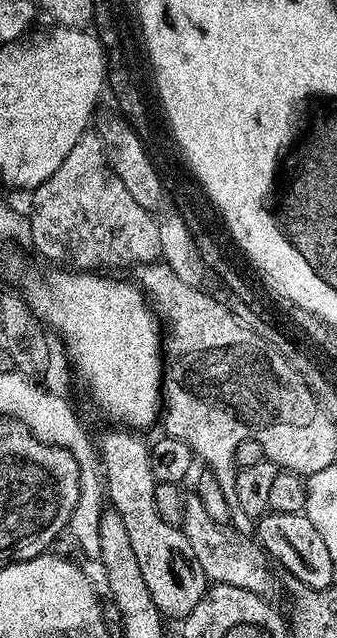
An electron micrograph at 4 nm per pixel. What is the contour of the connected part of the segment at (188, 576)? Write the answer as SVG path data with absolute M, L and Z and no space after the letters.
M113 427L99 441L99 465L103 470L103 489L107 494L108 504L123 519L123 527L127 527L127 539L131 539L131 551L135 551L135 560L139 562L139 575L143 575L143 583L147 583L147 591L151 591L151 599L155 607L166 618L184 619L188 613L203 599L207 588L207 578L203 567L199 567L199 559L195 559L195 551L191 551L191 543L187 543L187 535L178 526L167 523L155 511L155 487L157 482L151 475L149 445L144 436L125 427Z

